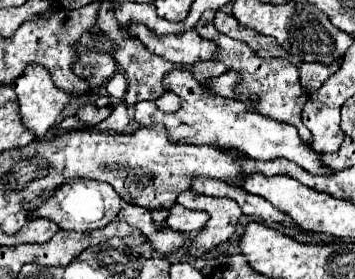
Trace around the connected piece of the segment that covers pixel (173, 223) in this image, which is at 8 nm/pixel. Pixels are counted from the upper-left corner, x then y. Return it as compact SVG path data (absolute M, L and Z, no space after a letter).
M175 204L175 206L171 208L171 214L169 214L167 224L169 224L171 230L177 230L177 232L189 232L189 228L193 228L193 226L191 226L193 216L199 218L199 224L197 224L197 230L199 230L199 228L205 224L205 218L207 218L207 216L203 216L203 212L189 212L189 210L185 210L183 206Z

